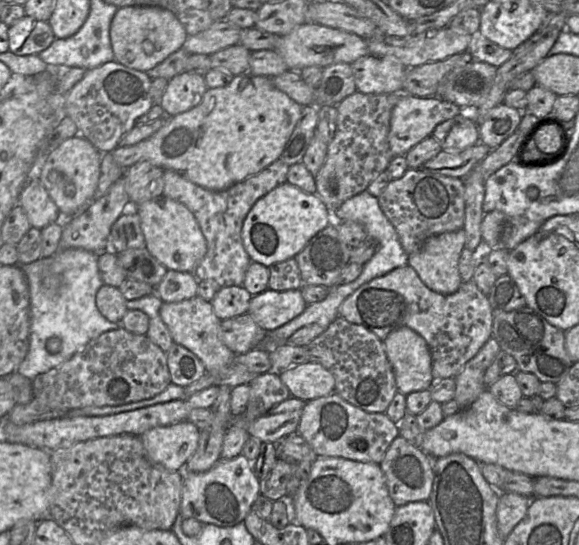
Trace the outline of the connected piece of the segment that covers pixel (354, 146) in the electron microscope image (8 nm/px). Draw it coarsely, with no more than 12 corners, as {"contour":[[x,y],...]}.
{"contour":[[354,92],[316,194],[334,211],[367,190],[394,155],[390,119],[400,93]]}

